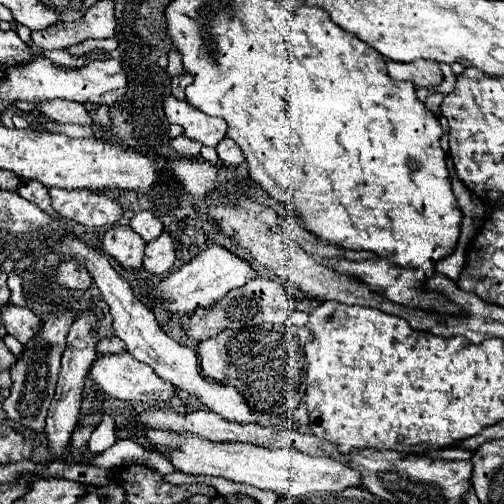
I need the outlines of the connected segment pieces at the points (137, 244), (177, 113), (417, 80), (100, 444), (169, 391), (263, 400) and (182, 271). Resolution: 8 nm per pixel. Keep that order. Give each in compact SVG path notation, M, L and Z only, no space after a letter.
M125 224L111 226L103 236L103 248L127 270L141 268L145 240L141 240L141 236L137 236L137 232L133 232L129 226Z
M167 96L163 100L163 106L169 122L183 126L185 130L183 134L187 138L199 140L205 146L217 146L225 138L225 132L227 132L225 120L201 114L197 108L177 100L175 96Z
M387 60L387 72L393 80L411 80L417 88L435 86L443 80L439 64L433 60L415 60L411 64Z
M105 413L100 424L92 432L88 448L93 454L100 454L116 442L115 423L110 413Z
M129 352L99 356L89 368L89 380L101 394L127 402L165 402L175 394L171 384L163 382L147 364L141 364L139 360L129 356Z
M293 324L255 326L245 330L225 330L197 344L197 358L207 378L235 386L255 408L271 414L287 414L299 406L305 396L307 360L303 346L311 340L307 328Z
M209 246L195 258L191 258L185 266L181 266L177 272L169 274L163 282L155 284L147 292L147 296L151 302L155 300L153 308L163 308L173 314L193 314L197 308L207 308L215 304L229 290L245 286L253 278L257 278L257 270L249 262L245 262L243 258L239 258L223 246Z

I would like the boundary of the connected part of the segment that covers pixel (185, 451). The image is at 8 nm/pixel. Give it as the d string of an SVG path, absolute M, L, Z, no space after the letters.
M145 430L145 440L159 450L179 472L185 474L209 474L209 476L223 476L233 482L249 484L263 490L273 490L281 496L303 496L309 492L337 492L347 486L361 486L361 474L337 460L331 458L313 458L307 454L301 454L297 448L281 448L281 450L269 450L253 444L239 444L239 442L213 442L205 440L203 436L193 436L193 432L169 432L169 430Z

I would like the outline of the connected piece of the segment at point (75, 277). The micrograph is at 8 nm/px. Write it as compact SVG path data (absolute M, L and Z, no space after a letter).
M63 262L57 268L57 282L69 290L87 290L91 286L93 278L83 266L79 266L75 262Z

